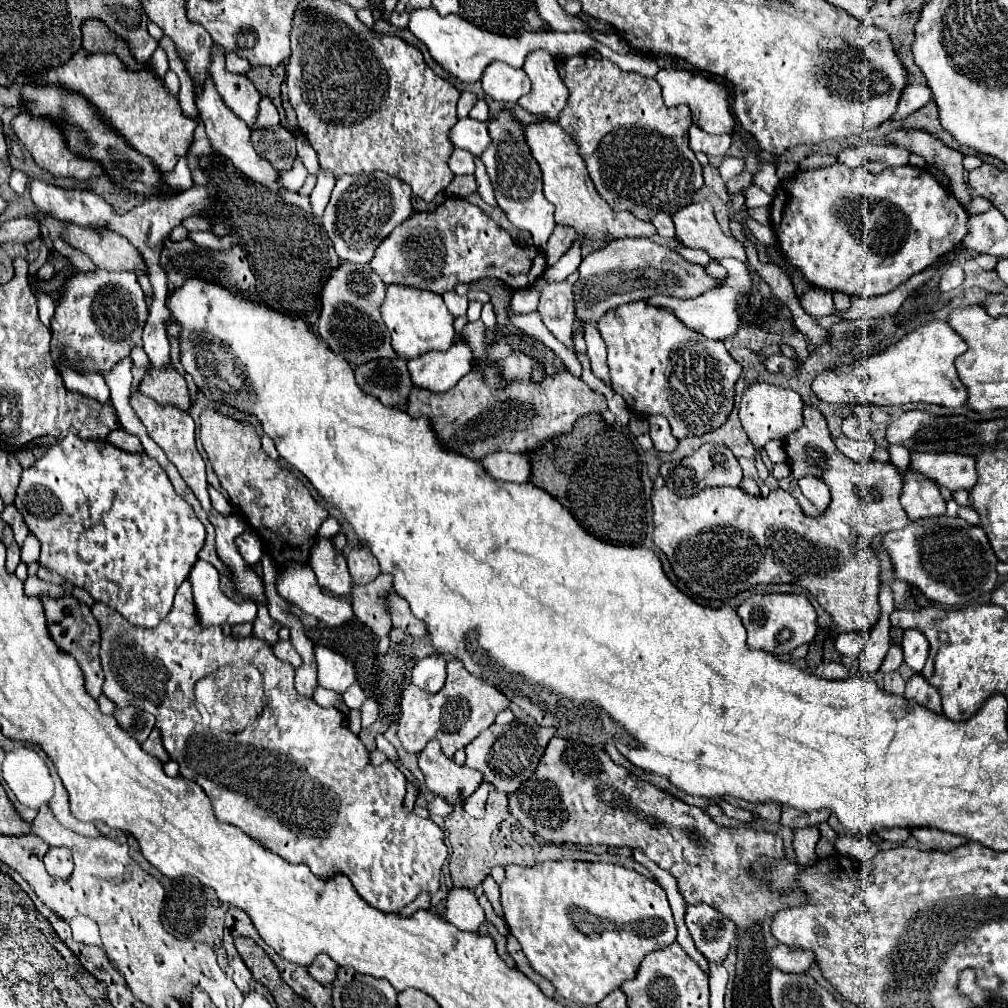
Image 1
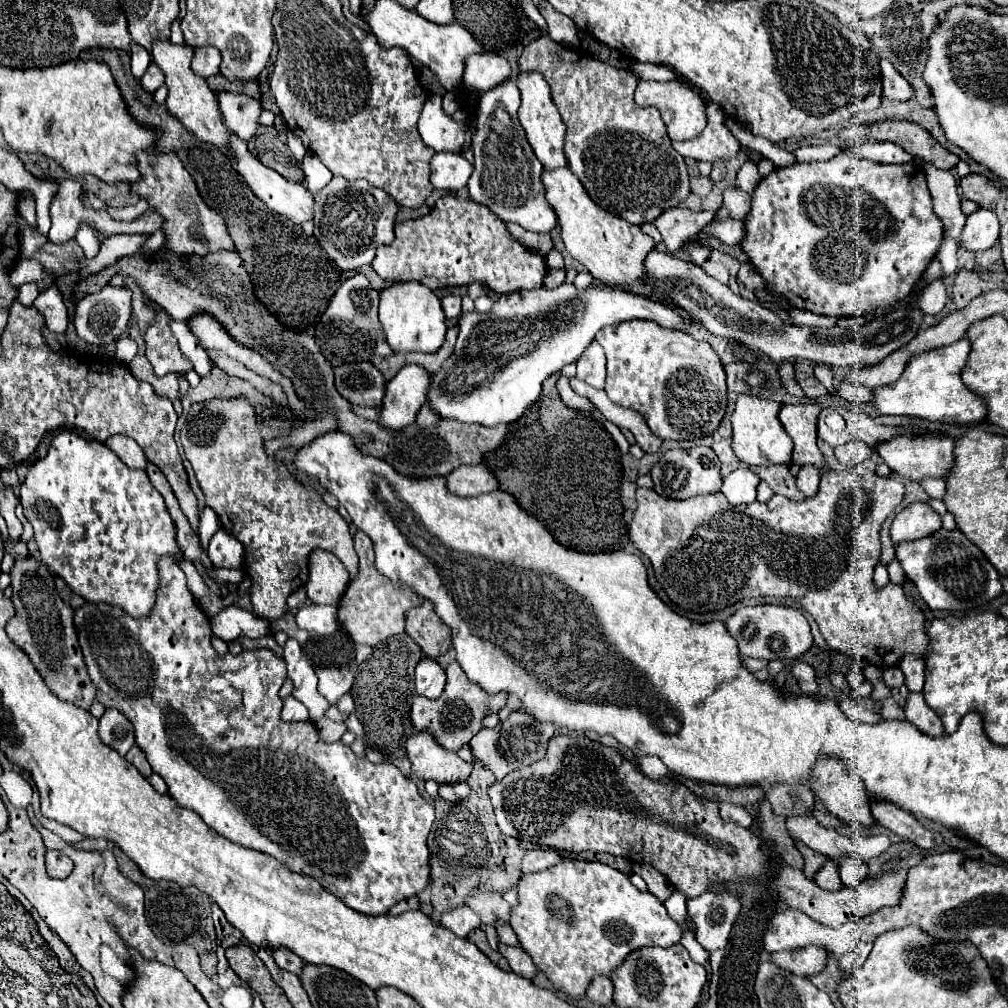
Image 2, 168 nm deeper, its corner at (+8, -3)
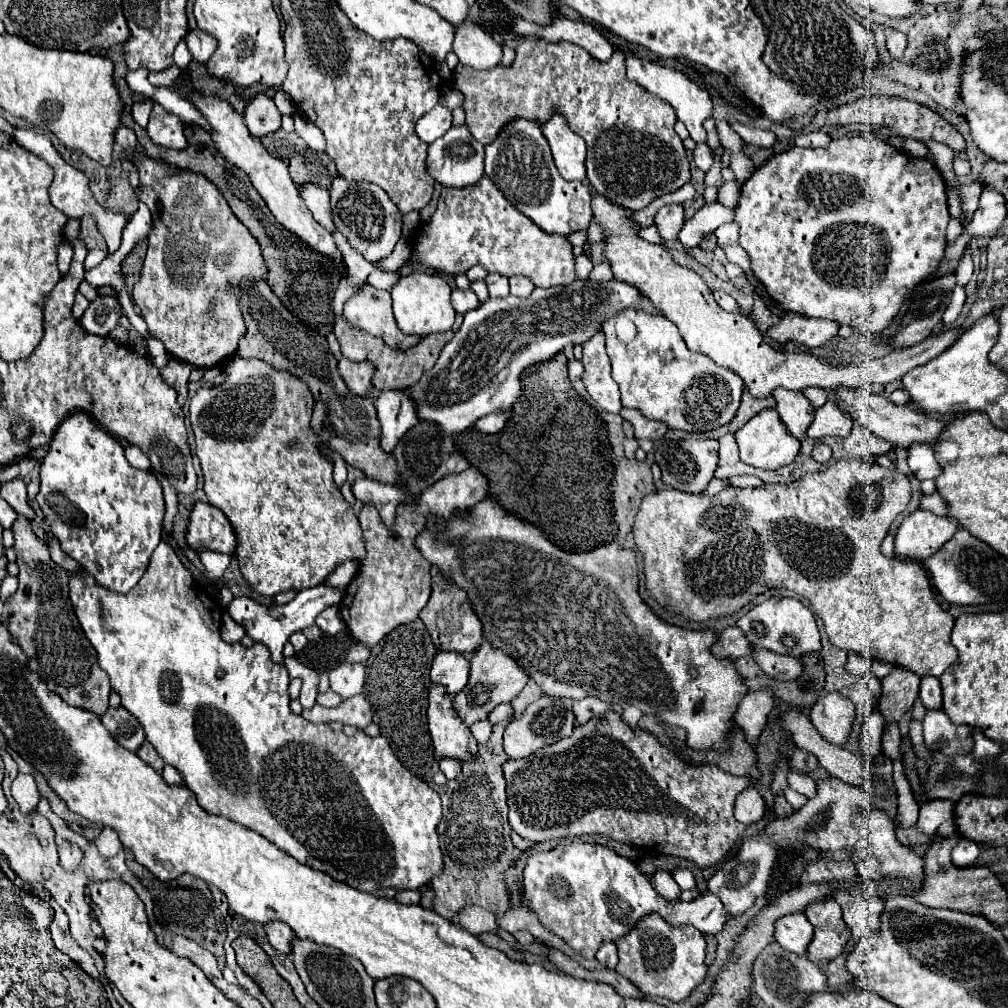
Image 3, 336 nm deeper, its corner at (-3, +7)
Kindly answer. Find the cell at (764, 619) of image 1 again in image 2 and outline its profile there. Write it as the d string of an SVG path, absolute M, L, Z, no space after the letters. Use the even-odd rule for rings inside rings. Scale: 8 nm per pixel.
M757 605L741 607L735 615L725 621L729 635L737 641L739 653L743 657L757 657L765 661L793 661L795 657L807 653L813 645L809 623L799 609L783 605Z

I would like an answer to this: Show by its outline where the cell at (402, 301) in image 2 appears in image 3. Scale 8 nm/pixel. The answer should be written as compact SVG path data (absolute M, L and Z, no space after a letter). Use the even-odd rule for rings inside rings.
M410 273L408 277L400 277L400 281L390 289L392 293L392 307L394 317L398 321L398 327L406 335L418 335L426 337L430 333L444 333L450 331L454 325L456 311L450 303L450 287L440 275L428 275L428 273Z

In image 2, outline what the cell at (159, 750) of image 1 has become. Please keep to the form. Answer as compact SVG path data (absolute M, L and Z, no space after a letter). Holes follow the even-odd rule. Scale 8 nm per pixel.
M133 745L133 747L129 749L129 753L125 755L125 759L127 759L133 767L137 767L143 777L149 777L149 775L153 773L153 771L151 771L151 765L149 765L147 759L145 759L145 753L143 753L137 745Z

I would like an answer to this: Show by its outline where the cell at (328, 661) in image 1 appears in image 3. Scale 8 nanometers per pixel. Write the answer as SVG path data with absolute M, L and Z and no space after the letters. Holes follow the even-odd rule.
M340 663L330 671L330 689L342 699L348 699L362 691L364 663Z

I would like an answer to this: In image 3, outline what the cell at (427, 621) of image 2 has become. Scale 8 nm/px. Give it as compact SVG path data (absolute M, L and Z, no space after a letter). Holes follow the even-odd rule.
M438 573L438 587L432 587L432 595L428 605L422 609L420 619L424 621L432 643L438 651L456 651L456 653L468 653L474 651L482 643L482 629L478 617L472 613L472 607L468 605L468 597L462 589L456 585L450 585L444 581L444 577Z

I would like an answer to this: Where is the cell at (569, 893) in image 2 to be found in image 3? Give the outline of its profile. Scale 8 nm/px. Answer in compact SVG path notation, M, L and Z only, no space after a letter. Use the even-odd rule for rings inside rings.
M580 841L530 855L524 869L524 895L538 921L584 959L594 959L604 941L616 943L652 913L658 913L676 927L692 925L704 935L716 935L724 929L724 909L720 899L712 893L688 903L668 901L658 895L650 879L638 871L634 861L608 847Z

